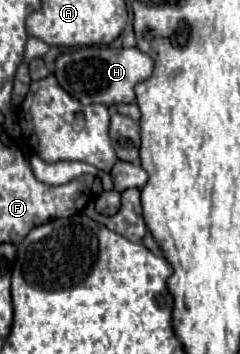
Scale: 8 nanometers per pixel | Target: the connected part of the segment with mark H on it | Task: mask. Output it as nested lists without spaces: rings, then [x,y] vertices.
[[[84,46],[80,50],[60,54],[56,58],[54,76],[70,96],[82,104],[130,104],[134,102],[134,86],[152,76],[154,60],[138,48],[110,48],[110,46]]]

